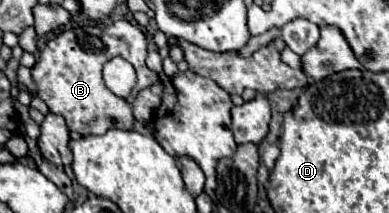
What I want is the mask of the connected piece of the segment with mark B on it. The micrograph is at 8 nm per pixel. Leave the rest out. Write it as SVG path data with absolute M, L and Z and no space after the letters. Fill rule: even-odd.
M119 20L107 28L73 28L61 32L57 38L49 40L41 50L37 64L31 68L33 82L37 86L37 96L49 106L53 114L65 118L67 128L79 132L81 136L105 134L115 124L123 130L131 130L133 118L133 100L135 96L155 84L159 76L145 64L147 58L147 36L127 20ZM115 56L125 58L137 70L137 84L129 98L117 98L101 78L103 64Z

